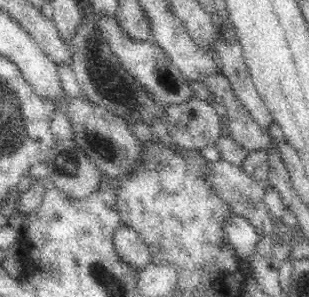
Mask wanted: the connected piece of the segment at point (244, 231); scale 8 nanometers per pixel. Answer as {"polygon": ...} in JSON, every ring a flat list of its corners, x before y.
{"polygon":[[235,214,225,223,225,234,229,236,229,244,233,245,238,257,251,265,263,235,247,219]]}

